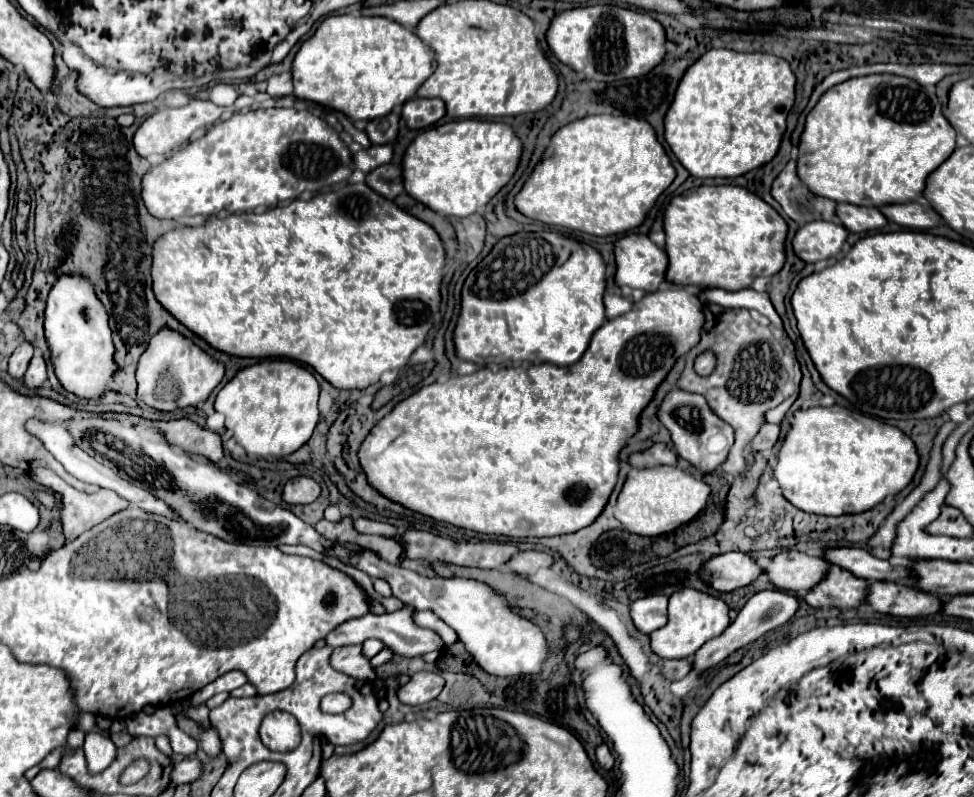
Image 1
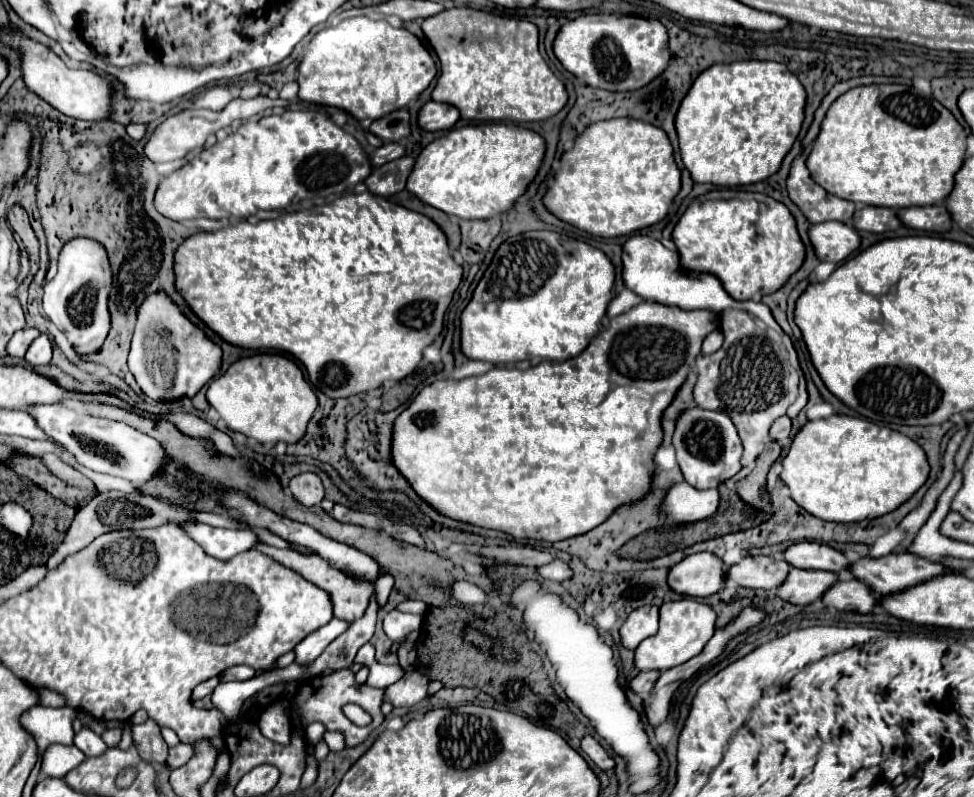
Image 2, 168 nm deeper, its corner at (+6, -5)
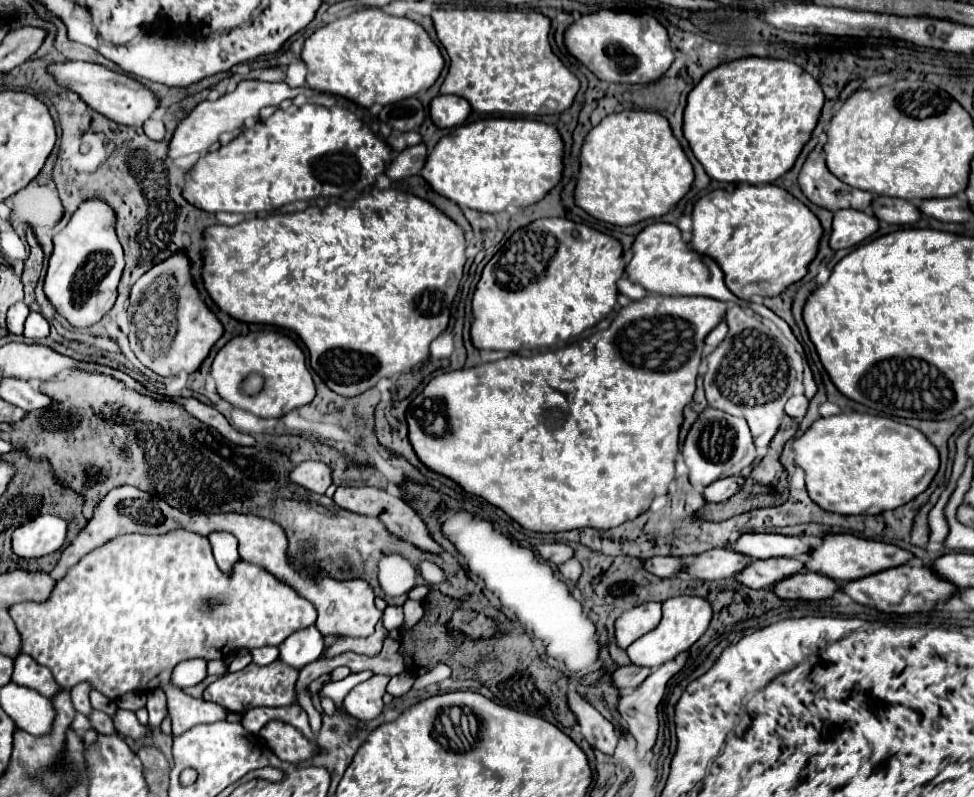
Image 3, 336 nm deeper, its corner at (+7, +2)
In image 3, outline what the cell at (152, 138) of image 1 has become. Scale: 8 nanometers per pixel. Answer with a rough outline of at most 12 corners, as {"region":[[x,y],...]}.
{"region":[[245,80],[199,102],[169,142],[174,164],[195,164],[219,134],[307,88]]}

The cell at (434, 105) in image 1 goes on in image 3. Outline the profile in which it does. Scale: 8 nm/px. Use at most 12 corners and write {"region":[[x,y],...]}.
{"region":[[435,96],[429,116],[437,128],[465,122],[471,106],[461,96]]}

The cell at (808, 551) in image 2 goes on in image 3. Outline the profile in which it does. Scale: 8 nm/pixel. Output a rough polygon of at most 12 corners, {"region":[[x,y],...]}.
{"region":[[743,534],[735,550],[757,560],[807,558],[797,536]]}

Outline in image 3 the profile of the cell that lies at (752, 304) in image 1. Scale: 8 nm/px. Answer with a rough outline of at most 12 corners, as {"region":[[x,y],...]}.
{"region":[[675,224],[633,242],[631,282],[661,296],[733,300],[713,258]]}

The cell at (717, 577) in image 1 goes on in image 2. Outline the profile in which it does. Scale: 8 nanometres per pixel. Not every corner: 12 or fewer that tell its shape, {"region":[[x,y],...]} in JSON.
{"region":[[710,553],[668,571],[676,593],[706,597],[724,587],[722,561]]}

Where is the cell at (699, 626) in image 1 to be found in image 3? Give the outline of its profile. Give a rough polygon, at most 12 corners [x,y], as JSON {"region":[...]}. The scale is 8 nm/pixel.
{"region":[[705,598],[663,602],[659,626],[627,656],[657,668],[689,650],[709,628]]}

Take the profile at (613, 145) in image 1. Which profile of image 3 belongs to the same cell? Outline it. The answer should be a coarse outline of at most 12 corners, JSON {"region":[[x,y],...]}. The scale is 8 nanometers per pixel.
{"region":[[605,116],[575,204],[613,226],[667,214],[693,166],[667,118]]}

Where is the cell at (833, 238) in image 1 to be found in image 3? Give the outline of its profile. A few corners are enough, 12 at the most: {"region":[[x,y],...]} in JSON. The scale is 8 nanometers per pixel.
{"region":[[837,210],[829,246],[853,248],[877,230],[877,218]]}

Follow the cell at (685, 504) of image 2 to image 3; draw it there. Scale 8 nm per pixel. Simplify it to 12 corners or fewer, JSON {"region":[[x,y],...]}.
{"region":[[743,476],[721,478],[703,490],[705,502],[725,502],[743,484]]}

